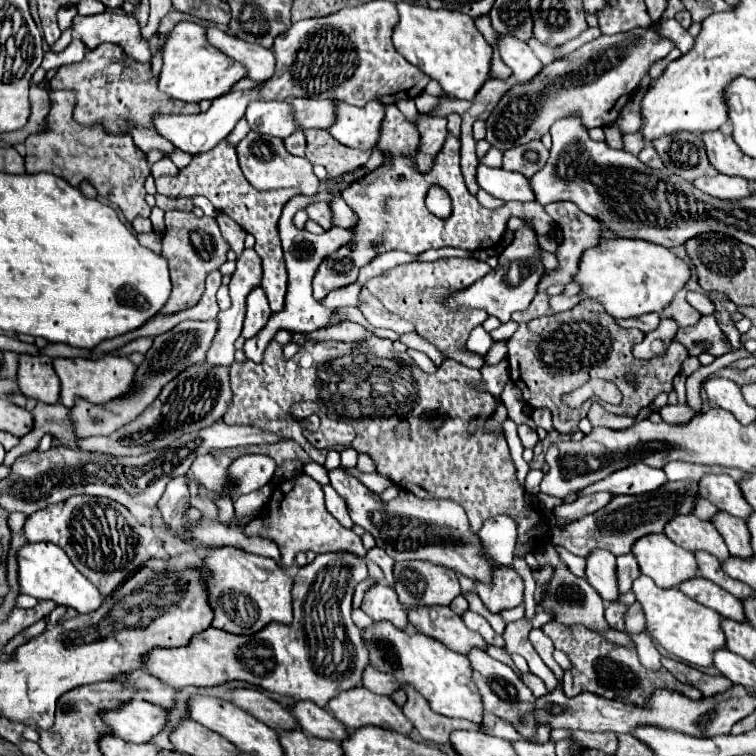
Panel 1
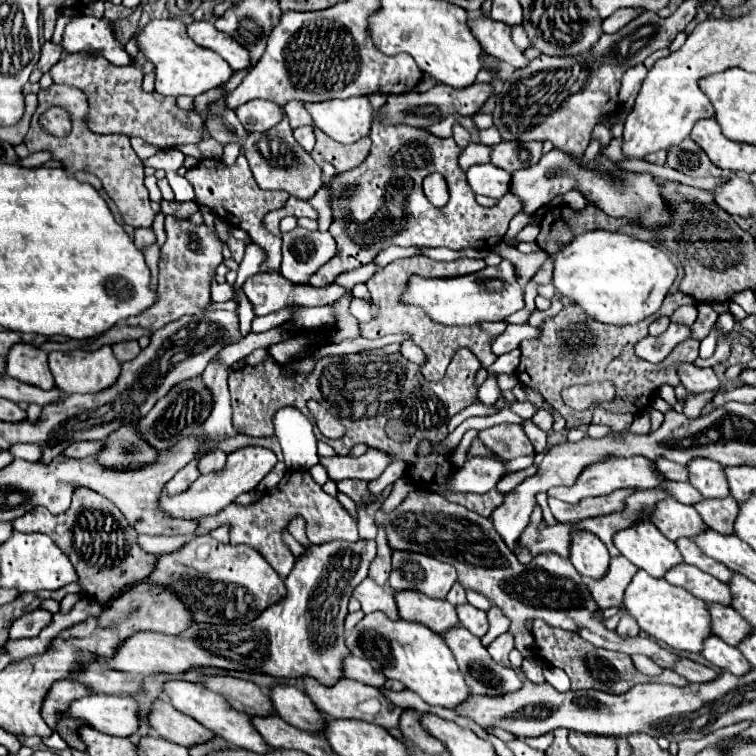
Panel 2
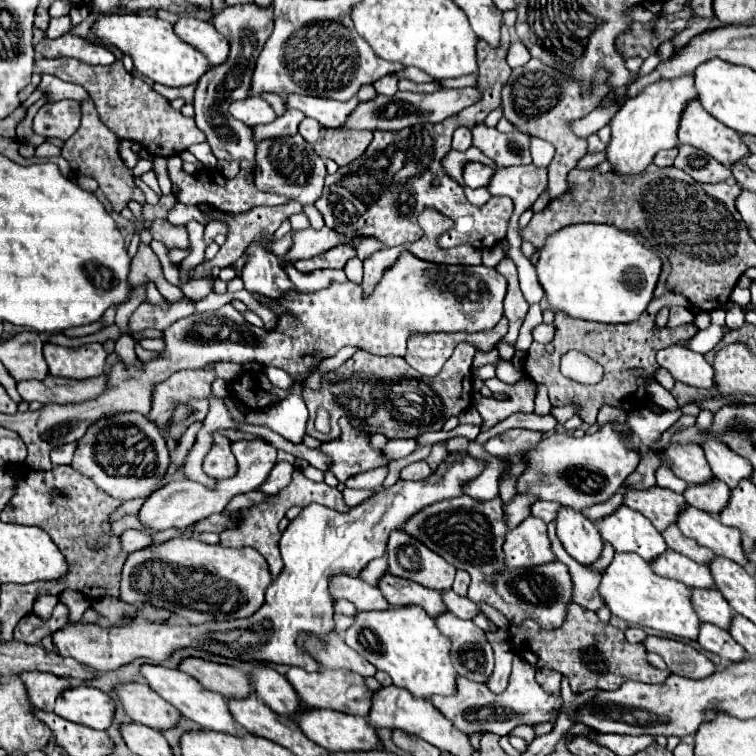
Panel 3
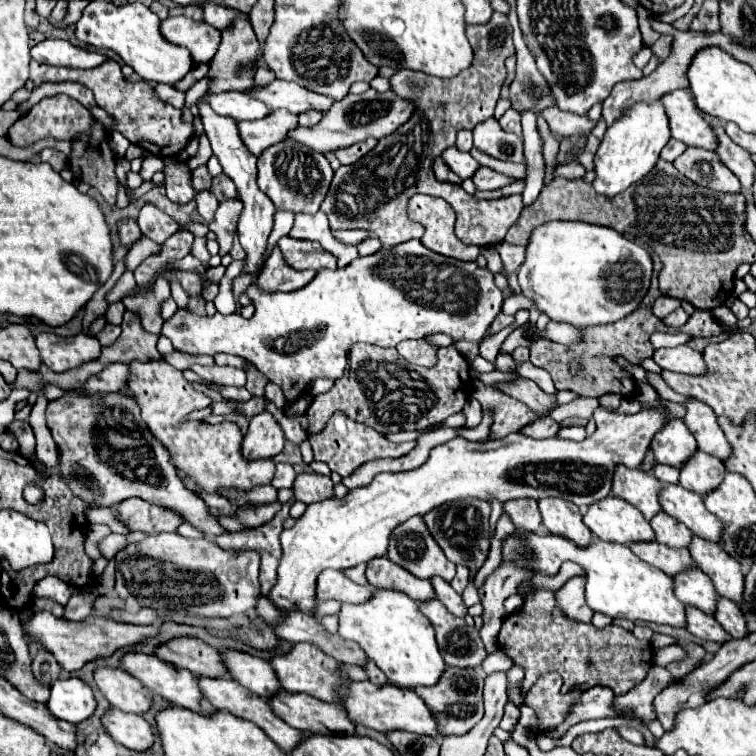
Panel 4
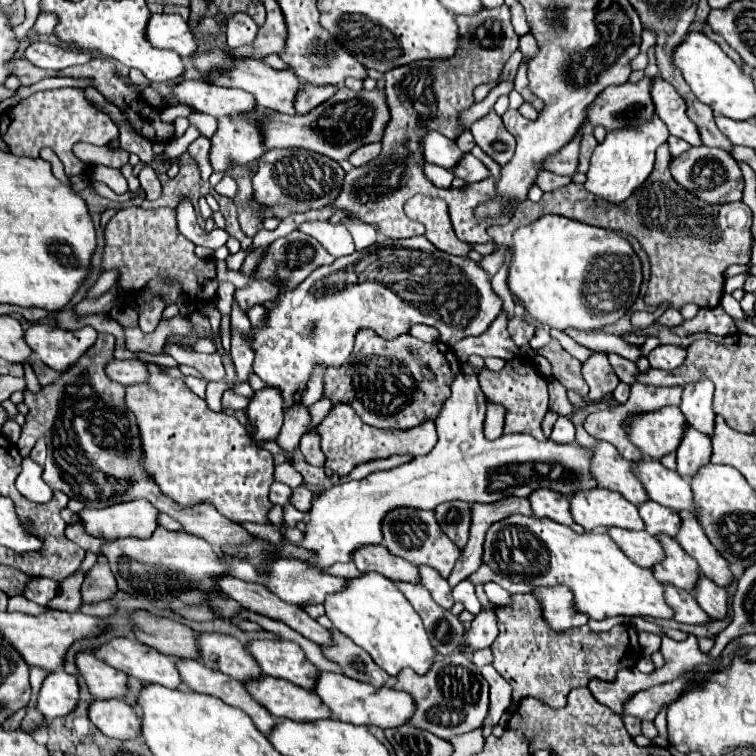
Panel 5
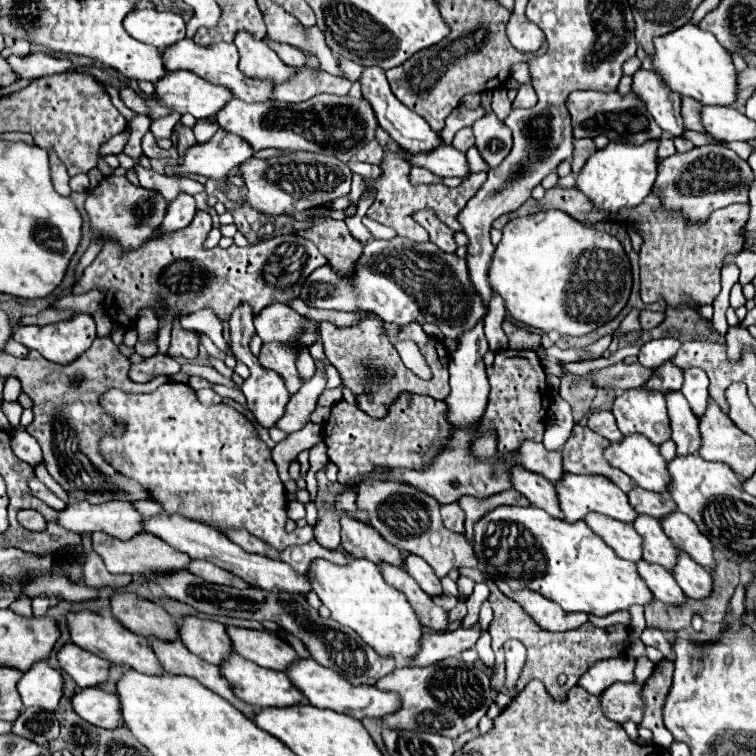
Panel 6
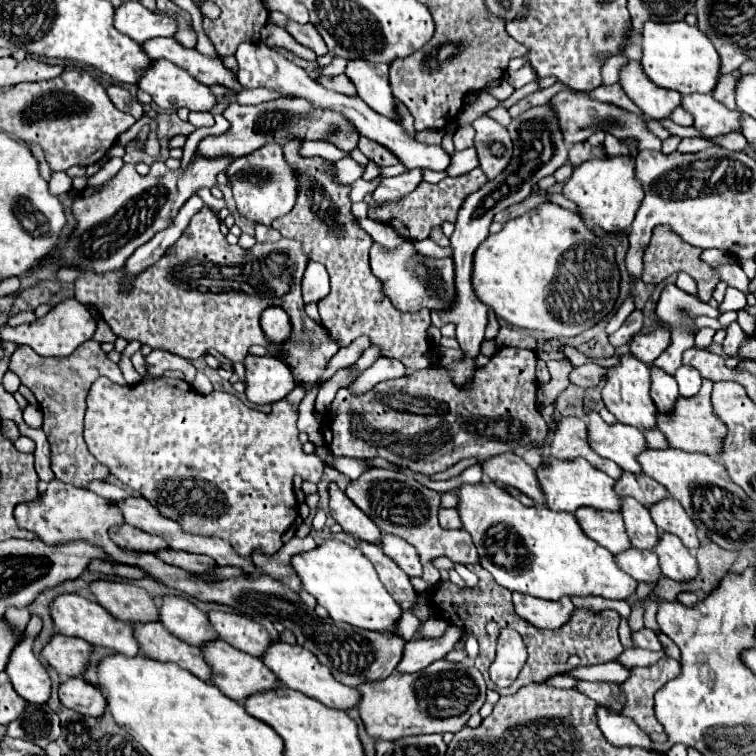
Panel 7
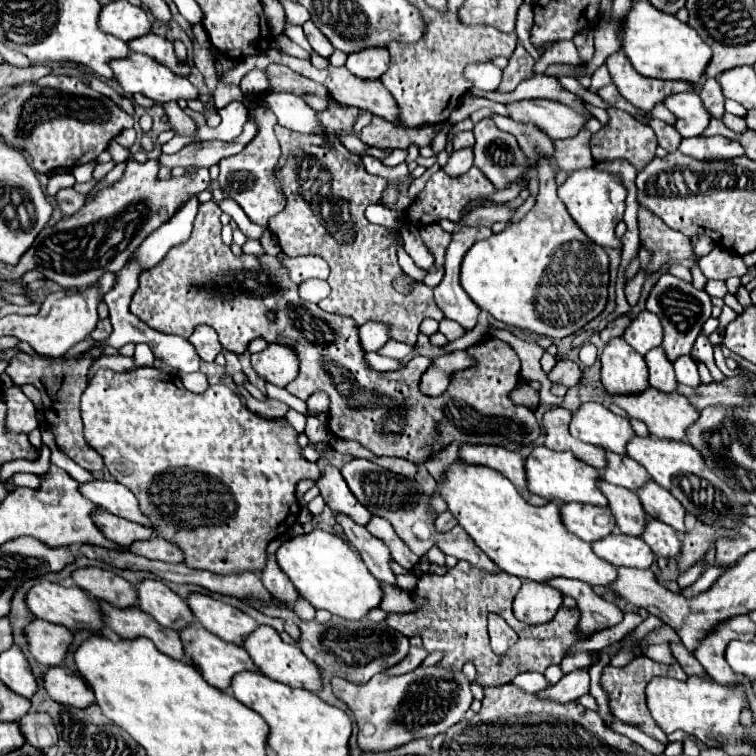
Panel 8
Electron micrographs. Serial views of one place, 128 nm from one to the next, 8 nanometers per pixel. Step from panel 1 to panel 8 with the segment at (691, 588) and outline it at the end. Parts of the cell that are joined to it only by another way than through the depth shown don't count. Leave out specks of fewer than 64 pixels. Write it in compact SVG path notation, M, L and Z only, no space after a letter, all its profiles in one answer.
M562 504L562 520L568 532L580 536L584 542L602 540L616 530L616 520L610 508L592 504Z

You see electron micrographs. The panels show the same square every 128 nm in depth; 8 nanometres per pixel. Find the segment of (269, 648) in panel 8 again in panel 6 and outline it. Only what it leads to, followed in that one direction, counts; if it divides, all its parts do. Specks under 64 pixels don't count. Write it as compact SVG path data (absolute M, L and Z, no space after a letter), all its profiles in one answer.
M300 658L300 664L296 664L296 668L292 668L288 678L300 688L300 692L308 698L308 702L312 706L348 714L356 720L362 720L362 718L378 718L380 720L380 716L384 718L388 714L398 712L400 704L402 704L400 696L396 696L394 692L384 692L384 690L378 690L376 686L354 686L348 680L344 680L340 674L332 672L330 668L316 664L316 660L312 660L312 658L308 658L308 660Z

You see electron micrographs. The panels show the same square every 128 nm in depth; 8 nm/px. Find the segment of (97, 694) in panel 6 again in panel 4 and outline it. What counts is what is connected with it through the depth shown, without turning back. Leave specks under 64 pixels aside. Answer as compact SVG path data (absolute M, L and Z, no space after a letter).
M112 708L104 714L102 724L116 742L120 742L122 746L136 750L136 752L146 752L148 748L152 748L152 744L156 740L152 726L142 716L126 714L116 708Z

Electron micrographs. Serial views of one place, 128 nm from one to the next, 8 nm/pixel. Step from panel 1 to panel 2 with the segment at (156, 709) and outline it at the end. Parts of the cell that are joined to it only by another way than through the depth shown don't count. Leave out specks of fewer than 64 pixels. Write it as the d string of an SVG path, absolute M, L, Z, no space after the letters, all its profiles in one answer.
M92 694L72 702L66 716L82 718L92 728L110 734L128 738L140 728L140 706L130 696L108 696Z

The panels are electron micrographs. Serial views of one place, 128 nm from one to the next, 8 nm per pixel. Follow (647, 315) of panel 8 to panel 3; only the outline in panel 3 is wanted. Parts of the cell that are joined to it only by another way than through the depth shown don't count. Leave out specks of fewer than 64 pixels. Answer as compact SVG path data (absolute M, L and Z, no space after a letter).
M664 348L658 352L658 364L666 368L674 380L692 388L712 388L714 368L706 362L702 354L688 348Z

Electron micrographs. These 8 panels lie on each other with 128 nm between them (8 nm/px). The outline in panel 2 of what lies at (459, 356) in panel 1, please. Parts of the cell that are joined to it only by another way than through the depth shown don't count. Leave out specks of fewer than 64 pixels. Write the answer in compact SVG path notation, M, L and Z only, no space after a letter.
M416 256L416 258L408 258L408 260L394 260L392 264L384 266L380 272L376 272L368 282L368 290L370 296L374 300L374 304L378 306L378 318L360 324L360 336L374 340L380 338L382 334L402 334L408 332L412 336L412 342L416 346L420 346L426 352L426 364L420 368L422 374L426 376L426 380L440 380L448 368L448 362L452 360L452 356L460 350L460 348L468 348L484 368L488 368L494 360L496 354L490 350L490 340L500 336L506 330L504 322L480 322L474 326L444 326L438 324L436 320L432 320L422 308L418 306L408 306L402 302L402 292L404 286L408 284L408 280L412 276L426 276L426 278L454 278L454 276L466 276L466 274L474 274L478 270L486 268L484 260L468 260L468 258L460 258L454 262L436 262L430 260L428 256Z

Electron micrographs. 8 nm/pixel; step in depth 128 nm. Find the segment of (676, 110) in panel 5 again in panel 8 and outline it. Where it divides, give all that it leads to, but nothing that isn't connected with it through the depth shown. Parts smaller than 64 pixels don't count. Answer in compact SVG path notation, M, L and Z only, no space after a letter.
M624 52L612 54L608 60L608 70L612 74L612 82L618 86L620 94L634 104L640 110L650 112L656 104L664 102L670 94L676 92L688 92L688 84L676 84L676 82L664 82L664 80L648 80L640 76L628 56Z

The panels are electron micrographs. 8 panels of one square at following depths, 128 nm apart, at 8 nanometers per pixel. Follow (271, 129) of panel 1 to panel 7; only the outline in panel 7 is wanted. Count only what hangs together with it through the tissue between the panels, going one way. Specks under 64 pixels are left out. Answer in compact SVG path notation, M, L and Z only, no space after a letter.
M156 60L144 72L138 88L148 92L160 108L188 108L190 112L210 112L216 106L216 96L208 86L200 84L184 68Z

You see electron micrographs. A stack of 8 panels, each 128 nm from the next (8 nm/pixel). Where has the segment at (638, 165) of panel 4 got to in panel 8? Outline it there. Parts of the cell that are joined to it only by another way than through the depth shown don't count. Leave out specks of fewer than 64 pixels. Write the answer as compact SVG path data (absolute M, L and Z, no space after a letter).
M584 168L576 170L568 176L568 180L558 186L558 198L566 204L568 212L576 220L576 224L590 236L600 246L610 246L610 248L620 248L622 242L616 238L614 228L624 216L626 208L626 188L620 180L618 174L612 174L608 170L598 170L598 168Z

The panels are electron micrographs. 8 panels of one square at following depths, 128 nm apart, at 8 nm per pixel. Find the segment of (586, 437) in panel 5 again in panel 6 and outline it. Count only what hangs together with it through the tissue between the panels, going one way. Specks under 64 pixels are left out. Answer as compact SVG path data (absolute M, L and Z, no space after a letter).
M576 424L572 430L572 436L562 448L564 470L572 474L604 476L628 494L634 488L634 484L628 476L624 476L624 472L620 472L618 468L612 468L604 458L604 448L608 448L608 444L610 442L604 436L592 432L588 426Z

